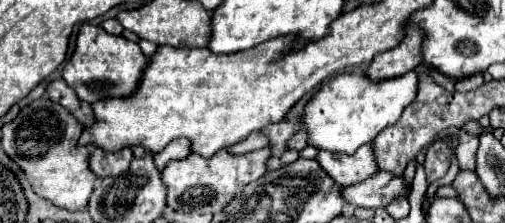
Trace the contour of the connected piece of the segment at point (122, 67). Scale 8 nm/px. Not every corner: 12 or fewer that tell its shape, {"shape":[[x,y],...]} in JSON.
{"shape":[[84,23],[62,77],[80,101],[132,95],[148,57]]}

